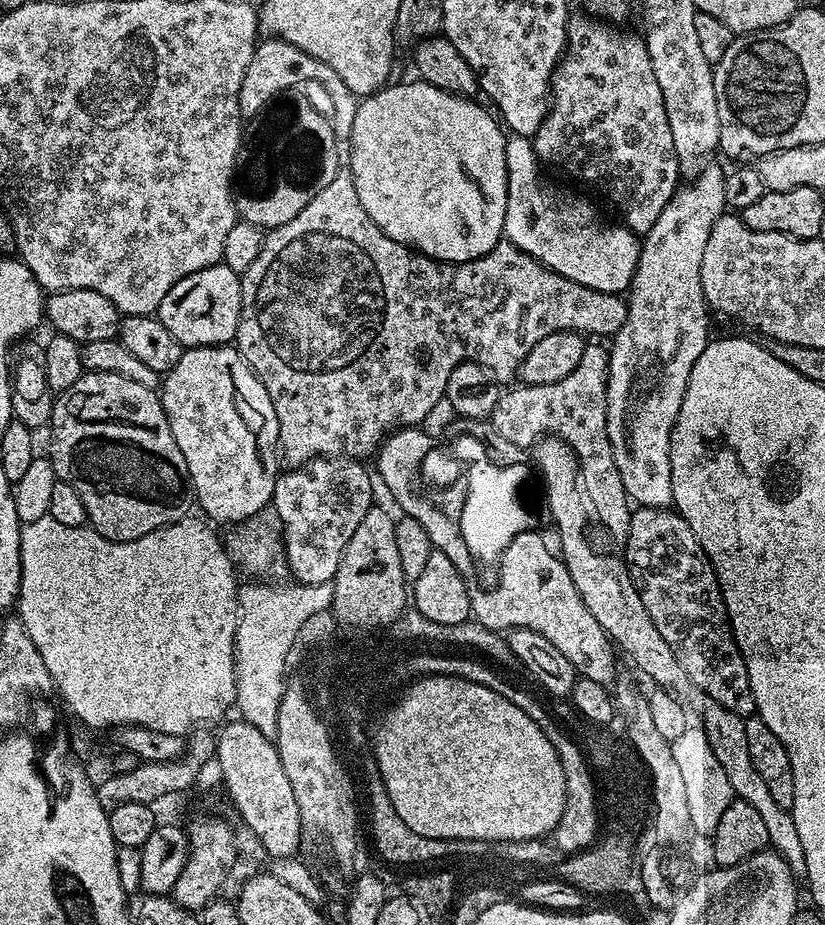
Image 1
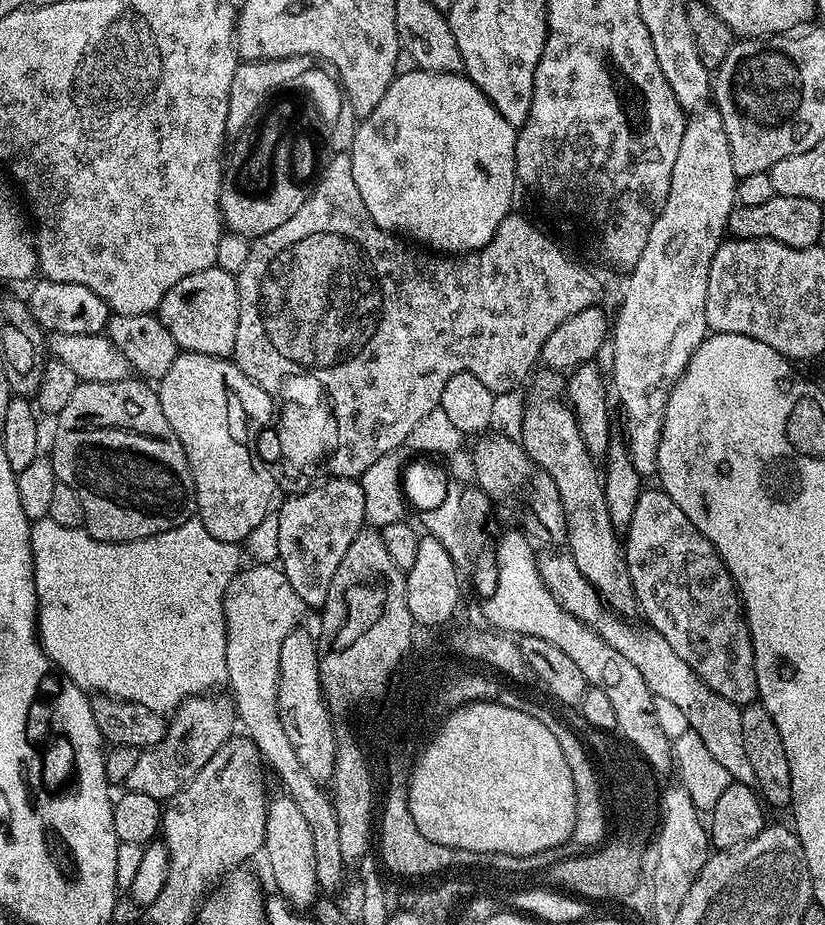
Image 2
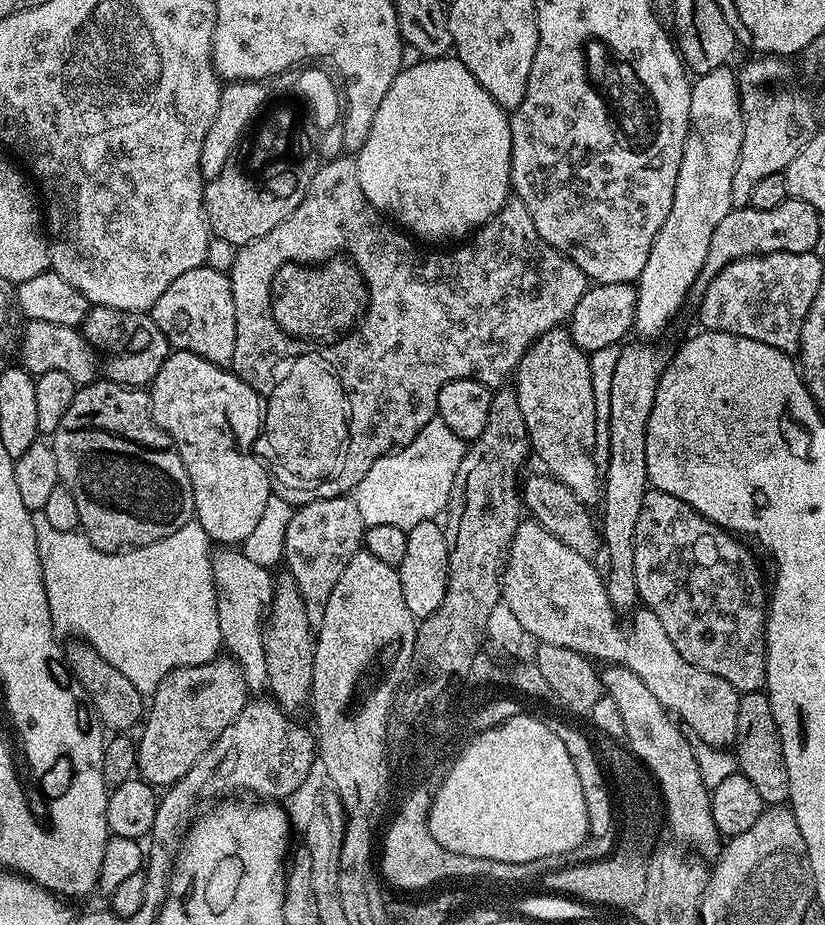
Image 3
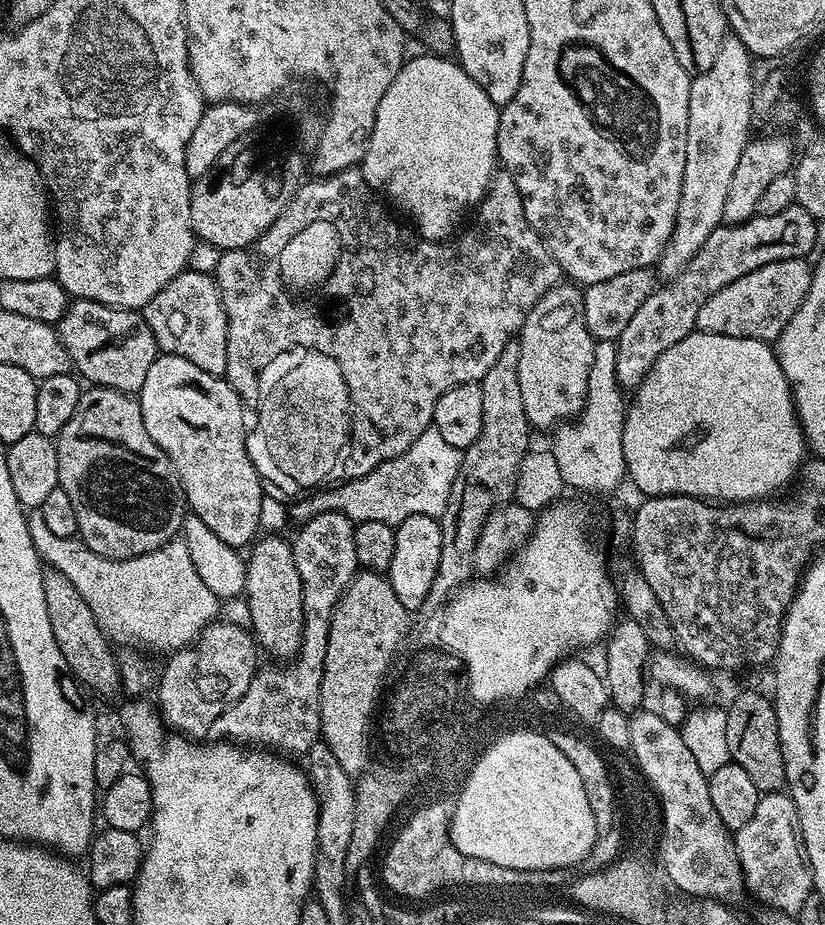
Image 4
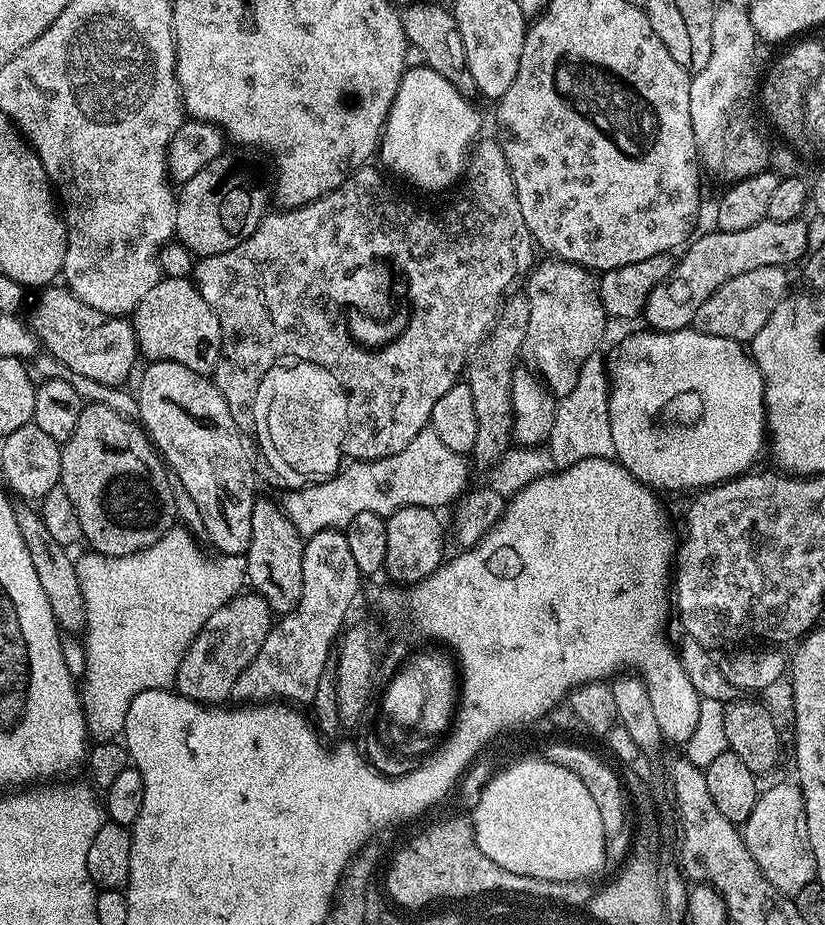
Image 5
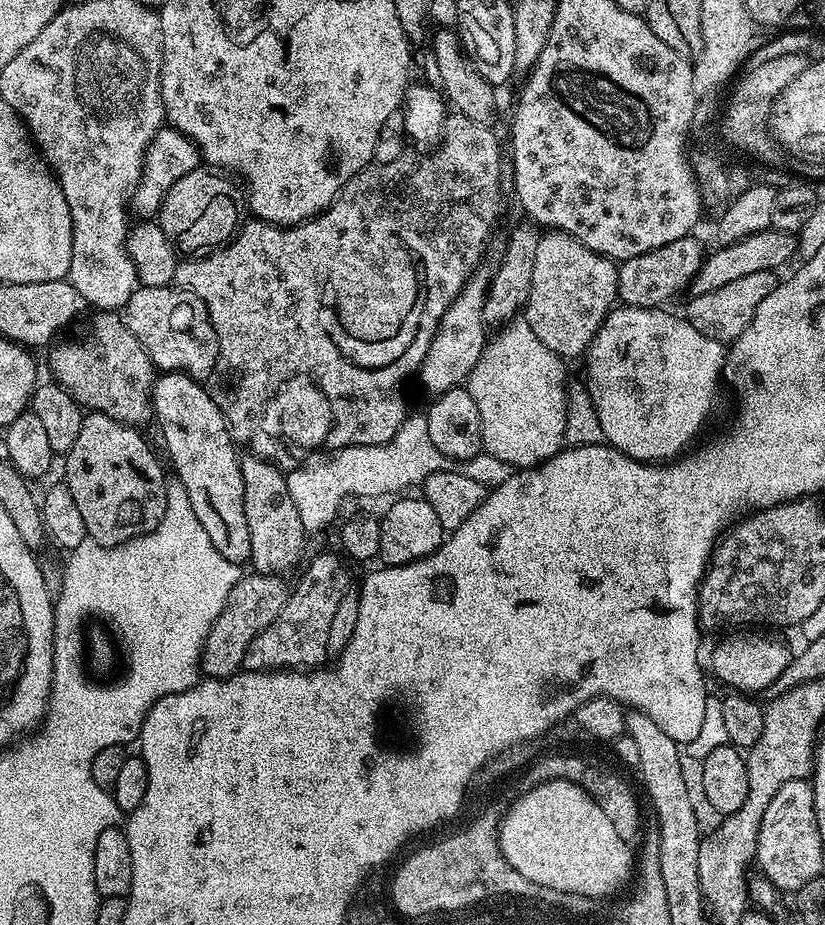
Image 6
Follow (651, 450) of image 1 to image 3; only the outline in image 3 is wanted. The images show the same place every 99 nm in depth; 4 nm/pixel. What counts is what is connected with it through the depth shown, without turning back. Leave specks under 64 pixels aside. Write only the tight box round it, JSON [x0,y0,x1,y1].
[634,66,744,338]

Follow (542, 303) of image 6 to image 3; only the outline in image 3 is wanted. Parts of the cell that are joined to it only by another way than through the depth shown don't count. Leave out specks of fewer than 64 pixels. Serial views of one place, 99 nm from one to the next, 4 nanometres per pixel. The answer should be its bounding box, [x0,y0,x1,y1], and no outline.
[514,326,602,506]

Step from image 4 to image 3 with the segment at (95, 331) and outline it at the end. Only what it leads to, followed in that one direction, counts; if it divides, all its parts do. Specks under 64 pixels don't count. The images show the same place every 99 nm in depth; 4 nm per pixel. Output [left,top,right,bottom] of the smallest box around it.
[82,304,170,389]

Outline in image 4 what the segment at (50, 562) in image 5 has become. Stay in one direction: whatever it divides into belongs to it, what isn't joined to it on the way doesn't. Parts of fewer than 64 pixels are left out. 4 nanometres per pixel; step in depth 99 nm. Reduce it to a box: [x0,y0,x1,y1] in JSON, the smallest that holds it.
[42,570,121,696]

